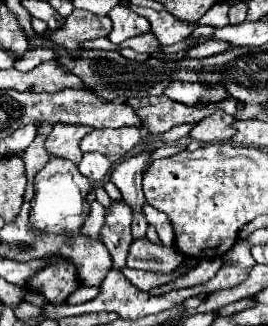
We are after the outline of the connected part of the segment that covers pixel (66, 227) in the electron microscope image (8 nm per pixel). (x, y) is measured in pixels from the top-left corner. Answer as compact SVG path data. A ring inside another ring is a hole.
M50 157L46 167L34 179L34 199L30 201L30 225L36 231L46 233L78 233L82 229L82 219L90 215L90 203L86 195L90 193L90 179L86 179L74 163L60 157Z

